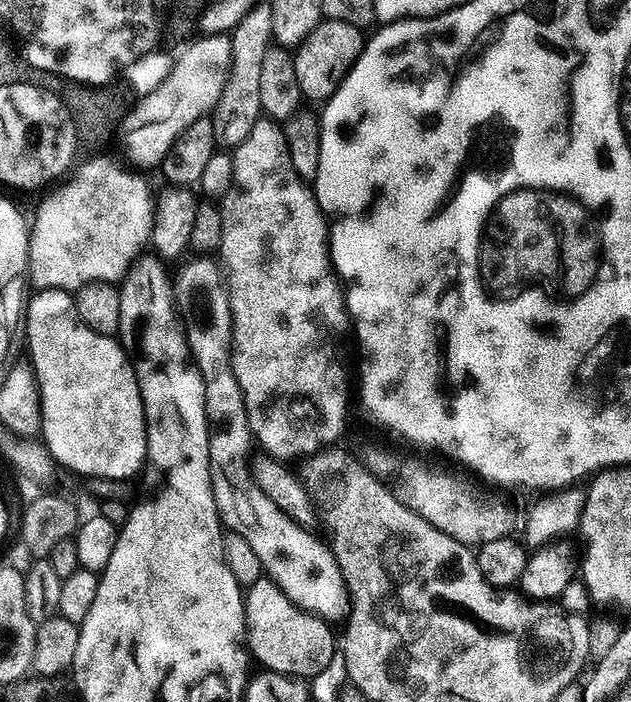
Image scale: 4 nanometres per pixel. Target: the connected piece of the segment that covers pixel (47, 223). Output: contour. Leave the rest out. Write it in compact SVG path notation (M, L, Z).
M104 154L93 155L96 156L93 160L86 161L84 165L81 163L75 169L76 177L74 172L71 178L53 187L47 193L49 196L41 202L36 217L31 217L28 276L31 283L32 280L36 283L37 289L60 288L64 292L75 293L76 289L87 284L123 281L152 239L154 188L152 192L146 177L123 168L118 161L111 160L108 156L100 155Z

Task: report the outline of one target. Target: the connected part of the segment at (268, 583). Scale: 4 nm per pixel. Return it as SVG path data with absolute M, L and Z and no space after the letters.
M269 578L255 580L247 585L244 597L244 618L248 621L247 635L256 647L254 660L265 669L292 677L313 678L338 651L338 640L332 637L329 621L300 608Z

